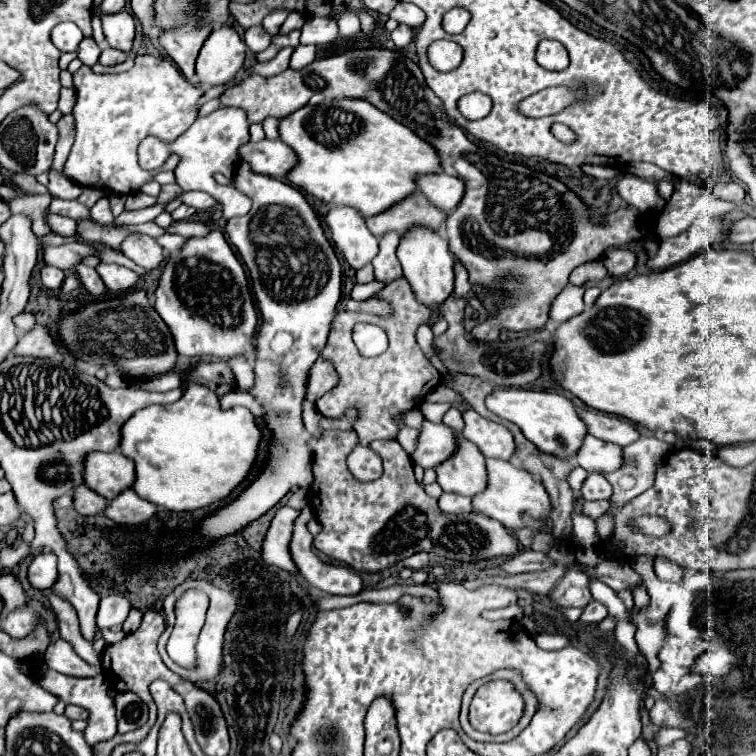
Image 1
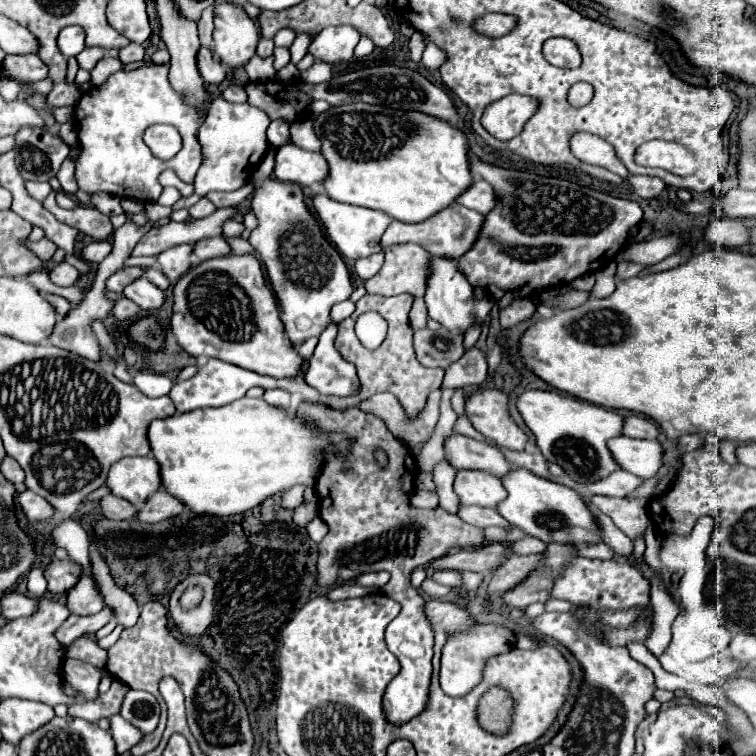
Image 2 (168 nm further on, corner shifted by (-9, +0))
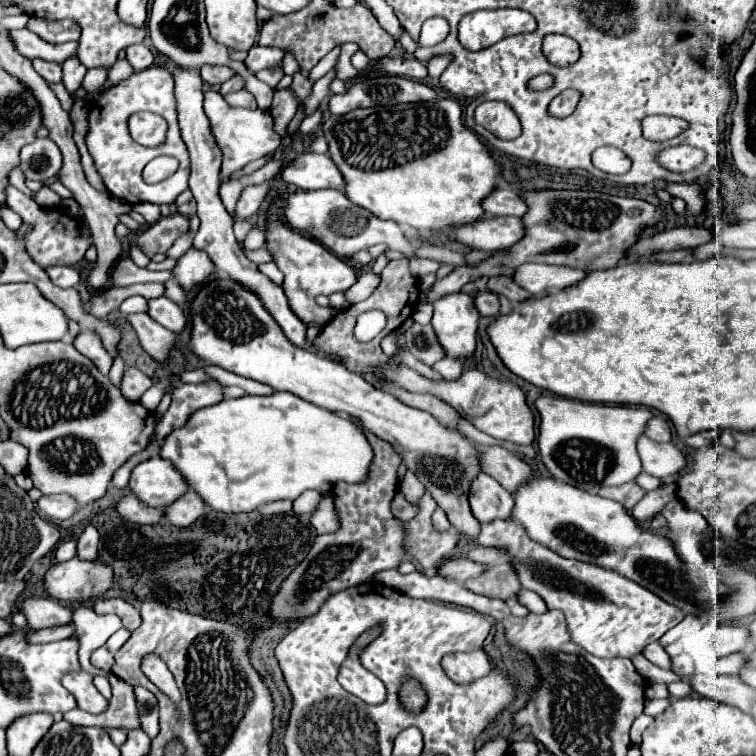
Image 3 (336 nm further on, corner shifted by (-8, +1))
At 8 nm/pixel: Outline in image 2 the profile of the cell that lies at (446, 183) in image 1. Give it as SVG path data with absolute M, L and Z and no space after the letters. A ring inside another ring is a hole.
M476 178L472 182L472 186L468 190L464 190L458 198L456 198L458 204L470 208L470 210L476 210L480 214L484 212L490 212L492 210L492 204L496 204L496 198L494 198L494 192L492 192L492 186L480 178Z

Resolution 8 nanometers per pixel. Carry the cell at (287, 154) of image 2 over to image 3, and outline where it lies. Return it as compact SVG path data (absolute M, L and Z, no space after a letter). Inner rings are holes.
M301 153L283 169L283 179L301 189L343 189L345 179L329 155Z

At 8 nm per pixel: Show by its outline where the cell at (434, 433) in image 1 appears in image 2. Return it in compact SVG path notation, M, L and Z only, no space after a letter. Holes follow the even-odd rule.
M458 432L446 438L444 450L446 450L446 462L456 470L462 470L462 468L484 470L498 478L510 470L510 464L506 462L504 454L496 446L488 442L478 442Z

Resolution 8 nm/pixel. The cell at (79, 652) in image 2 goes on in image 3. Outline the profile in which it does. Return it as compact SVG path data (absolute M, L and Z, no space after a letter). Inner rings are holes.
M101 647L99 651L95 651L95 655L91 657L91 665L97 667L97 669L103 669L107 675L113 675L113 665L115 665L115 659L113 655L109 653L107 647Z

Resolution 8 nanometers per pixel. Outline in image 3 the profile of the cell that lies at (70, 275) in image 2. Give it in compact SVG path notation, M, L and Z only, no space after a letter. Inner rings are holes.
M53 265L53 267L47 267L47 275L59 287L75 287L79 283L79 273L75 267Z

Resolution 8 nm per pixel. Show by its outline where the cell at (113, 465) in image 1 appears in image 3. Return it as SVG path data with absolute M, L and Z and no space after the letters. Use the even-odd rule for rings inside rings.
M153 455L133 469L129 489L151 507L167 507L183 497L189 487L171 461Z

